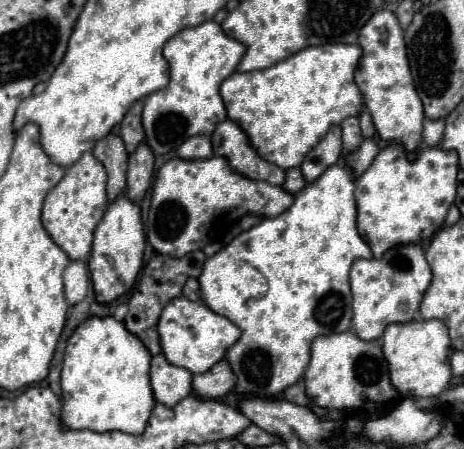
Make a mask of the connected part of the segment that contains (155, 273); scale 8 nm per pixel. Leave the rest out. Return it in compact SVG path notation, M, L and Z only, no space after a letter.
M195 252L189 254L185 258L171 258L171 256L161 256L161 254L153 254L151 260L147 262L147 266L143 268L141 280L135 288L135 292L129 298L129 312L125 316L125 326L129 332L137 334L145 346L151 350L151 354L159 354L161 352L161 344L159 344L159 334L157 334L157 320L165 308L165 304L177 296L181 296L183 284L187 282L187 278L197 278L201 274L205 262L205 254L203 252Z

